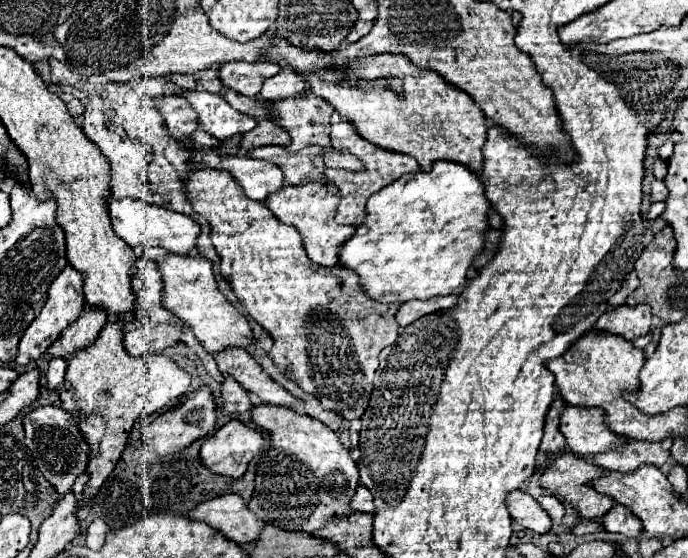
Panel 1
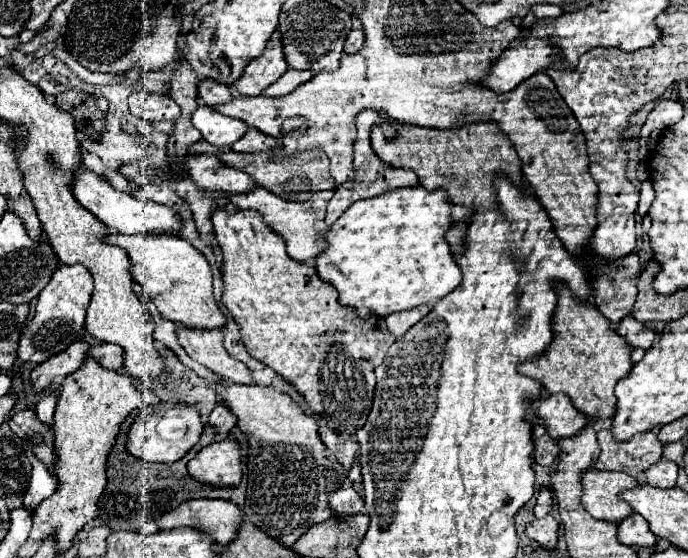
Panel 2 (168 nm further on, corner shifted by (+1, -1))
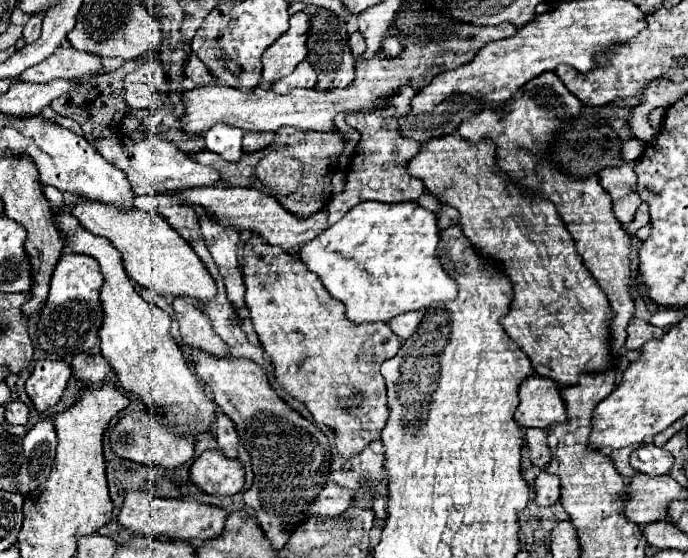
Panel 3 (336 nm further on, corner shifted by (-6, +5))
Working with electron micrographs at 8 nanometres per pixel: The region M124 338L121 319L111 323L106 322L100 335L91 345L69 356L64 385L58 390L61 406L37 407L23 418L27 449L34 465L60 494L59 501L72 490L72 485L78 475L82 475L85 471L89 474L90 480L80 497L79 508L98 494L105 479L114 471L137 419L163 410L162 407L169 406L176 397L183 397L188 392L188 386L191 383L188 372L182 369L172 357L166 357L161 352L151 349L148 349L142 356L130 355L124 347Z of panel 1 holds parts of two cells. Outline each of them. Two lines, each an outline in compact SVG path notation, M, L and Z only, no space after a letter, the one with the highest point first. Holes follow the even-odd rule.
M108 321L98 338L86 348L71 353L64 385L58 390L61 406L79 418L79 429L90 445L87 473L90 480L80 497L79 508L101 489L115 469L138 418L163 410L177 397L188 392L191 379L172 357L148 349L142 356L126 352L123 321Z
M62 406L37 407L23 418L25 442L34 465L42 472L56 491L61 501L68 491L72 490L74 480L87 471L90 461L90 445L79 429L79 418L72 412L66 412Z

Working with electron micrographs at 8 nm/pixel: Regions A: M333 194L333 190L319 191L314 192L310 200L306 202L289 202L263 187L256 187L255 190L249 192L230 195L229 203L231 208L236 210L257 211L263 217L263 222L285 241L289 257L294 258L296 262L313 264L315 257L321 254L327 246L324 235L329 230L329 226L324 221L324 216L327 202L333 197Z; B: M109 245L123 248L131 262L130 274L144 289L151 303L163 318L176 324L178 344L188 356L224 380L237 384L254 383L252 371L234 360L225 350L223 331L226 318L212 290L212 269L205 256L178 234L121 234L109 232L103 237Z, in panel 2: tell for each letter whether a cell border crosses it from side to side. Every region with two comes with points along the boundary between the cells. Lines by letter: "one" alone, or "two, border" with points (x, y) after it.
A: one
B: two, border (176, 325), (182, 324), (190, 328), (215, 328), (221, 330)

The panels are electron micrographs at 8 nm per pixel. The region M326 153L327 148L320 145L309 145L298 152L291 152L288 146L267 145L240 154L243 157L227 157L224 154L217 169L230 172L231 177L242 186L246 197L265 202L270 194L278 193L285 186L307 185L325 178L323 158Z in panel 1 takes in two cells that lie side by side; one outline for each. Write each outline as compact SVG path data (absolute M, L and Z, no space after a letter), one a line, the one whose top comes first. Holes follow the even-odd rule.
M267 145L251 149L246 154L278 165L284 172L285 186L296 186L312 184L325 178L323 158L326 153L327 148L320 145L309 145L298 152L291 152L288 146Z
M246 153L240 155L243 157L227 157L224 154L217 169L230 172L231 177L242 186L246 197L265 202L270 194L278 193L285 187L284 172L278 165L249 157Z

